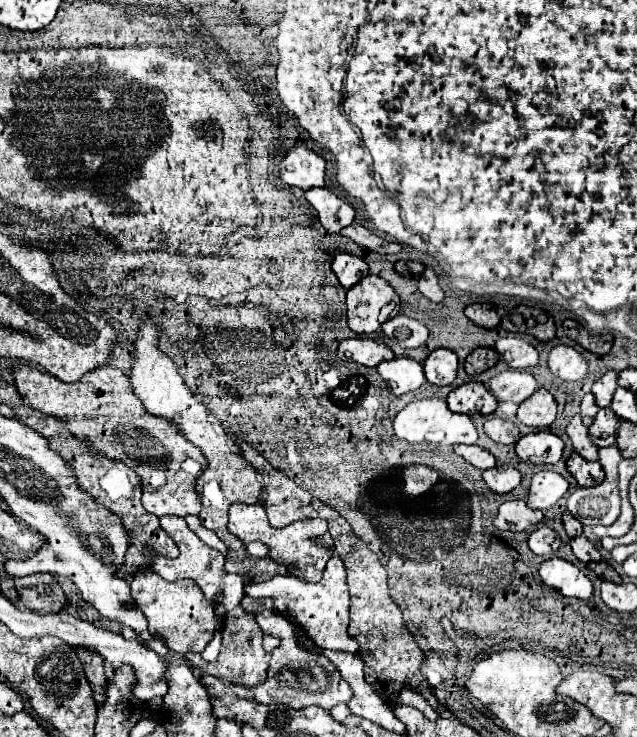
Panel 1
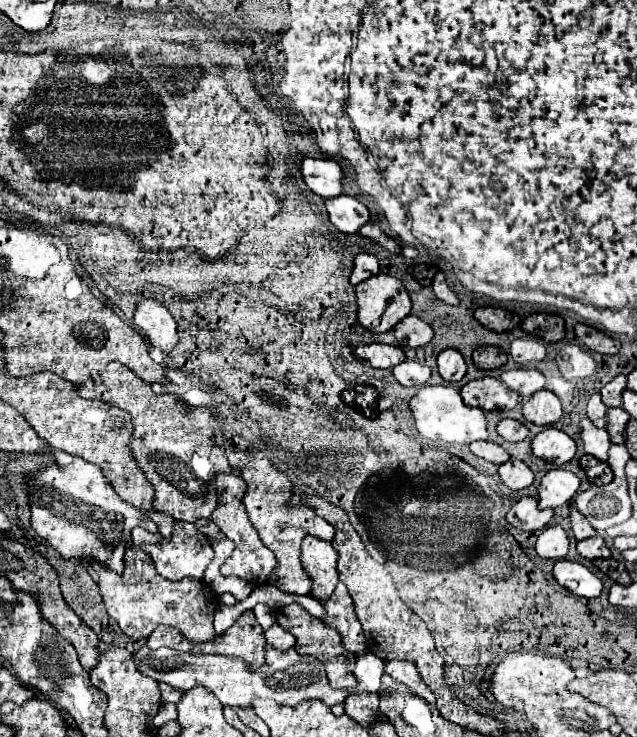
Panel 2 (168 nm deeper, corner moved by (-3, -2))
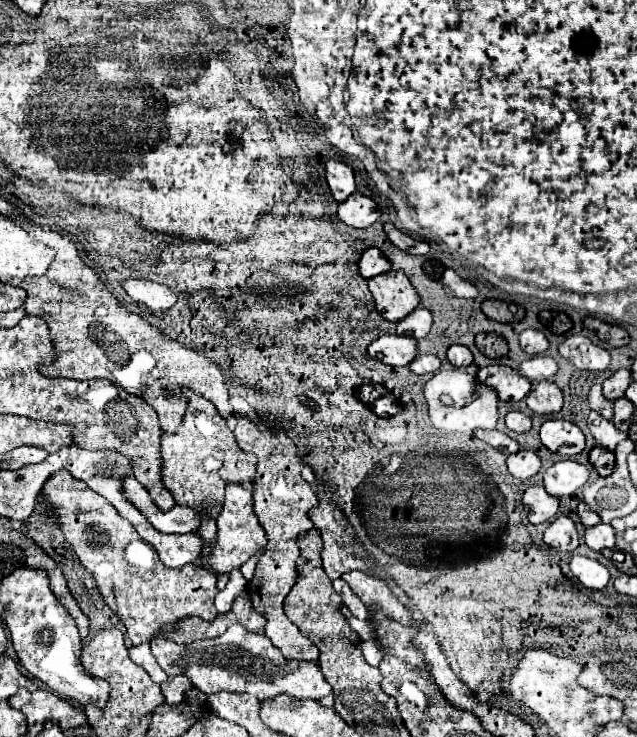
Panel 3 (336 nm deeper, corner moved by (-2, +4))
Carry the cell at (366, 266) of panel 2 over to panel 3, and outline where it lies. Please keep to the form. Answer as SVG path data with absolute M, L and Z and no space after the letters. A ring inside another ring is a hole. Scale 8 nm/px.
M368 248L368 250L364 250L364 254L362 254L362 258L360 258L360 274L366 278L366 280L370 280L370 278L374 278L374 276L378 276L378 274L384 274L384 272L388 272L390 268L392 268L392 264L390 264L390 260L382 254L382 250L378 250L378 248Z

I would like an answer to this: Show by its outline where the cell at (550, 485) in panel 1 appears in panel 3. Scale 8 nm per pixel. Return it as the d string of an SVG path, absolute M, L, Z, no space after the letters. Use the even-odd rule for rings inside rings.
M562 460L544 474L544 488L552 496L570 496L588 482L588 468L574 460Z

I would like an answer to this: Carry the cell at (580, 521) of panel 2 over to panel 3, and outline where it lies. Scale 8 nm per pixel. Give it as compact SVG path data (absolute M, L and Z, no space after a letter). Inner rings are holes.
M580 502L580 506L578 506L578 516L580 516L580 522L582 522L586 528L600 524L600 516L598 516L586 502Z

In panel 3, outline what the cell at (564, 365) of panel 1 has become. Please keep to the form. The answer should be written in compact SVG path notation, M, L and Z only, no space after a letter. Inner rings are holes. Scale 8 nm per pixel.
M574 334L560 344L560 354L568 358L580 370L606 370L610 366L610 354L602 346L596 346L588 336Z

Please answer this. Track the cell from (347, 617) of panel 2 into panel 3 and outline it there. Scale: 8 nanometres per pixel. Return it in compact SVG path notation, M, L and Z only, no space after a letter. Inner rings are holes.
M334 580L334 590L342 596L342 602L348 606L350 614L356 618L368 618L364 602L350 590L350 586L344 584L344 580Z

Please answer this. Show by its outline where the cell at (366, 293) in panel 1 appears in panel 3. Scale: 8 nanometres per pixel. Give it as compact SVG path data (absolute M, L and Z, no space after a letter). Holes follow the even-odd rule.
M390 270L370 278L368 286L376 300L378 312L390 322L400 322L420 304L418 292L410 284L408 276L400 270Z

